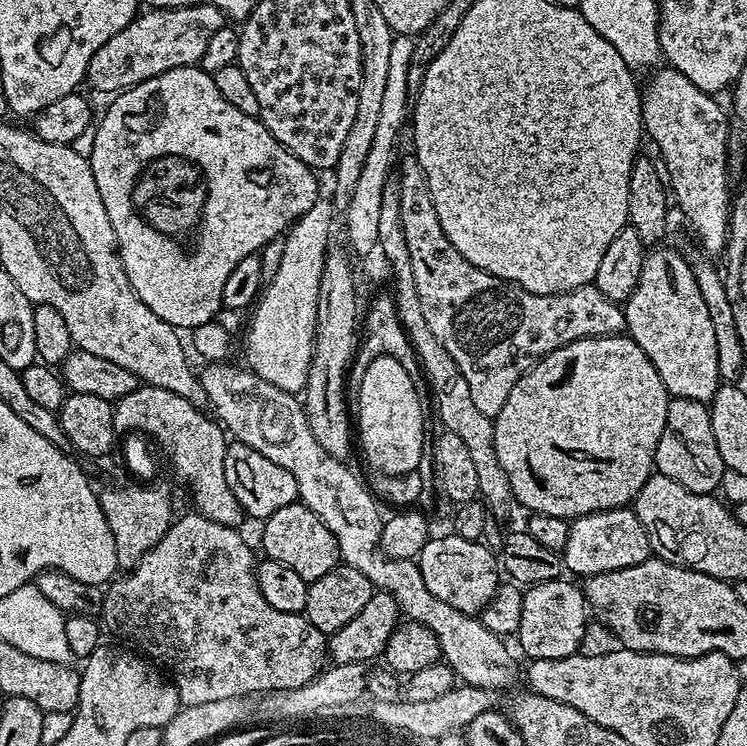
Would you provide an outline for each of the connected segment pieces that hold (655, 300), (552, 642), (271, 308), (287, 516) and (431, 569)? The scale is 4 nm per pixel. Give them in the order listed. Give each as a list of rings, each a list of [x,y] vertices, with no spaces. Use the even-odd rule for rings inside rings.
[[[653,247],[644,257],[644,269],[638,286],[623,305],[628,323],[626,332],[634,342],[638,342],[638,346],[642,346],[654,370],[658,370],[658,378],[662,378],[662,386],[666,386],[669,397],[710,402],[722,383],[718,374],[718,342],[714,342],[712,315],[710,310],[706,310],[706,302],[702,302],[698,282],[694,282],[692,267],[687,259],[681,253],[679,256],[674,249],[664,247]]]
[[[557,578],[541,584],[533,584],[524,592],[522,622],[518,639],[527,659],[562,659],[581,651],[584,631],[590,621],[590,609],[584,603],[583,589],[571,579]]]
[[[317,198],[314,206],[310,206],[310,210],[306,210],[306,214],[302,214],[300,219],[288,229],[283,237],[282,262],[274,278],[267,281],[259,297],[260,305],[258,305],[259,300],[255,305],[257,308],[252,316],[252,325],[248,328],[247,367],[257,372],[266,382],[293,394],[303,389],[308,377],[308,366],[312,361],[312,339],[316,336],[316,307],[320,293],[320,279],[324,269],[324,255],[328,253],[330,247],[328,235],[332,232],[332,216],[334,217],[334,209],[331,199]]]
[[[297,502],[290,506],[282,506],[282,510],[274,510],[274,514],[270,514],[268,519],[263,521],[262,528],[263,555],[274,562],[282,562],[282,566],[290,566],[290,570],[294,570],[298,578],[309,582],[317,580],[322,578],[322,574],[330,574],[330,570],[334,570],[336,565],[341,563],[334,534],[330,534],[326,522],[322,522],[322,518],[314,514],[314,510],[302,503]]]
[[[455,534],[429,538],[422,546],[418,563],[426,590],[430,590],[434,598],[442,598],[446,606],[454,606],[454,610],[469,614],[479,614],[502,583],[497,553],[480,540],[467,540]]]

